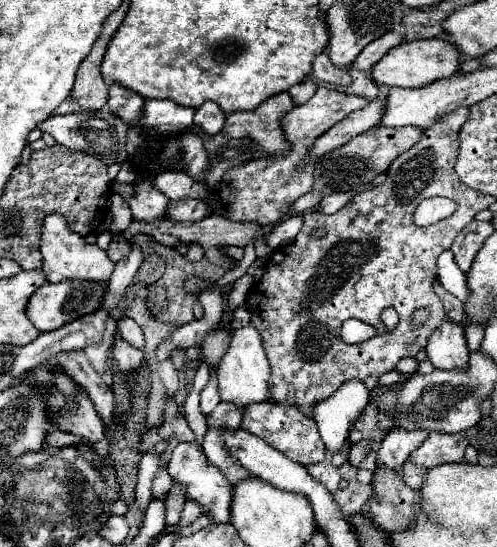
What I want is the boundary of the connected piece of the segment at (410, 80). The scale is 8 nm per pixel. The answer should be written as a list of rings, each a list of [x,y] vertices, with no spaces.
[[[439,38],[413,40],[413,42],[403,40],[399,46],[391,48],[391,52],[387,52],[371,68],[371,78],[379,86],[383,84],[389,88],[393,88],[393,86],[415,88],[415,86],[427,86],[439,78],[447,78],[447,76],[455,74],[455,70],[459,70],[459,68],[461,68],[461,60],[459,60],[459,54],[455,52],[455,48],[451,48],[451,42],[439,40]]]

